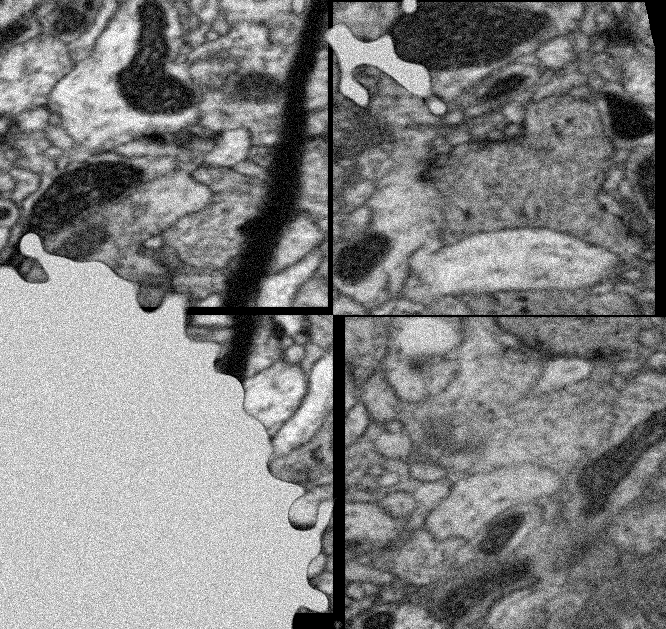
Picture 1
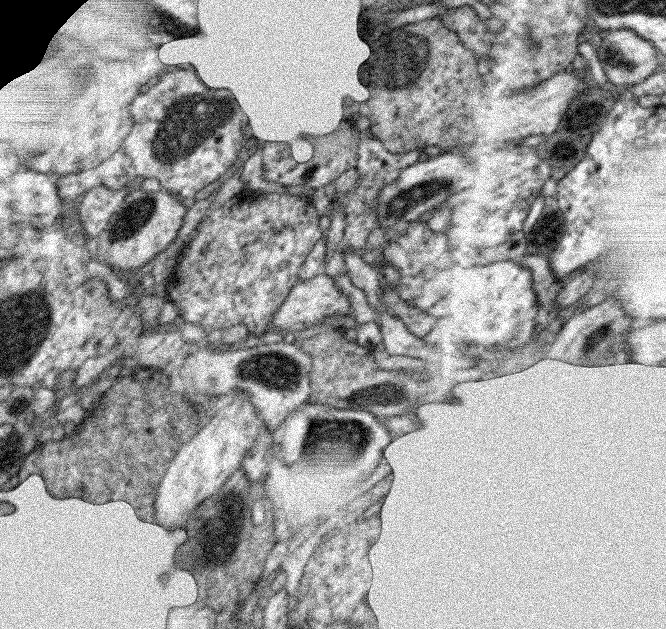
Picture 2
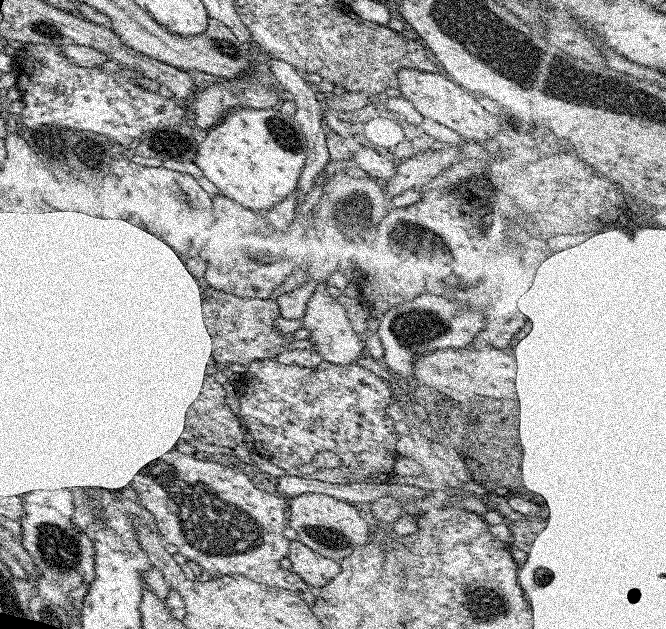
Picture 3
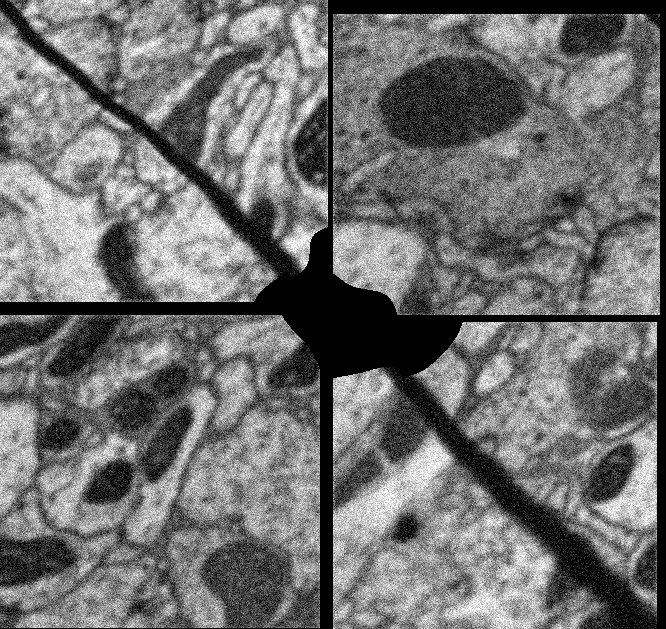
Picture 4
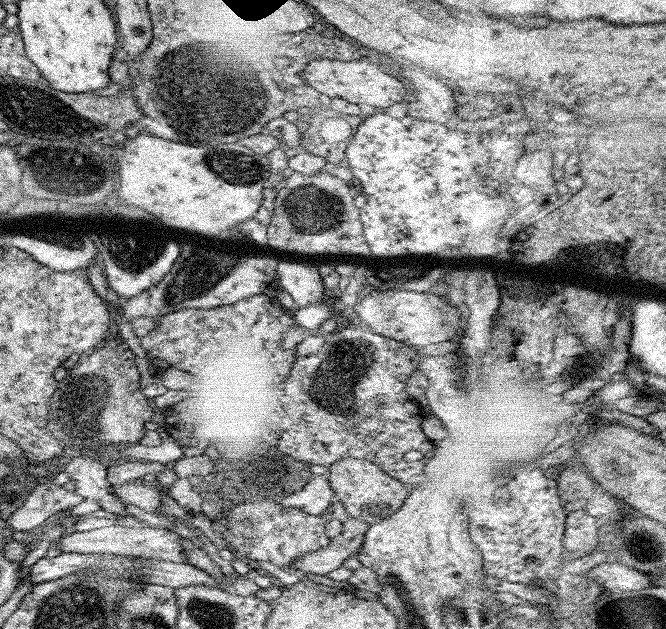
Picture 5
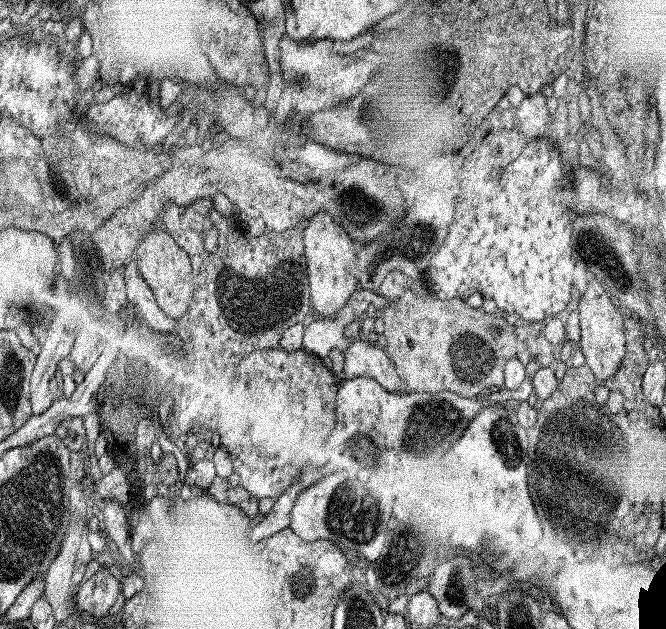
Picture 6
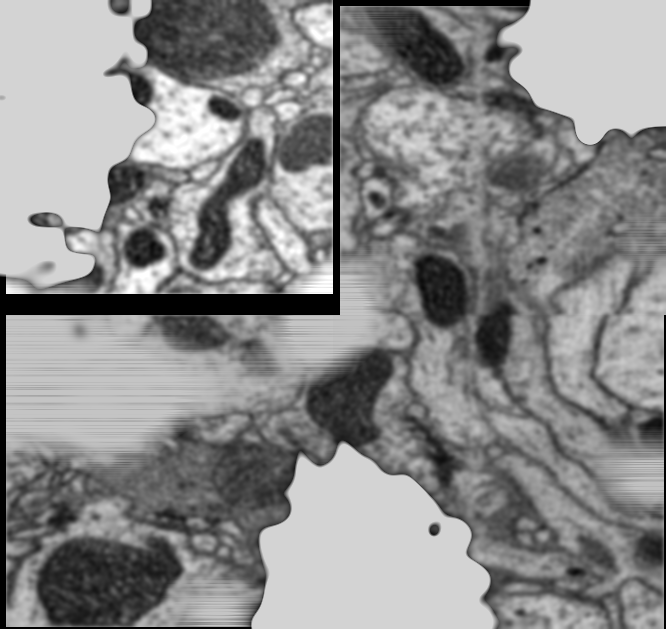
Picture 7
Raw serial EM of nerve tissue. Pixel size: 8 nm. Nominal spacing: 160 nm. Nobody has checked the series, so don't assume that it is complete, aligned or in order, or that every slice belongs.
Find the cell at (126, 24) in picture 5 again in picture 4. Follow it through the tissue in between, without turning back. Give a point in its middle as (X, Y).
(0, 340)

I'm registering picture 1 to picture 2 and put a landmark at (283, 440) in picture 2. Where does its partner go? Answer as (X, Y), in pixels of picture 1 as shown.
(447, 322)

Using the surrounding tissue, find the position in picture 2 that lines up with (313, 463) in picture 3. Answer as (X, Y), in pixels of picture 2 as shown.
(210, 237)

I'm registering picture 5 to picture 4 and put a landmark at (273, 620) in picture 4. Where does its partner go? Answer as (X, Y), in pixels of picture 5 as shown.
(87, 466)

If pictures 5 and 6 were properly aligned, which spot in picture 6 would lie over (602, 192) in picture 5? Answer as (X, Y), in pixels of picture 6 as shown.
(510, 63)

